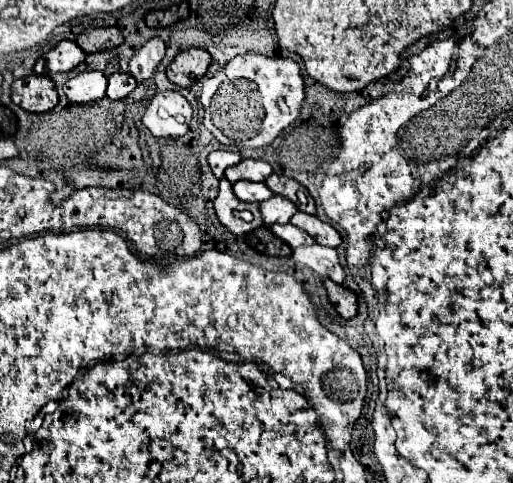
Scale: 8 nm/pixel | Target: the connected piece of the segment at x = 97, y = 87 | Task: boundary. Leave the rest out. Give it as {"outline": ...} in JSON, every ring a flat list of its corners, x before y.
{"outline":[[86,70,64,84,64,94,74,104,86,104,106,94,106,76,100,70]]}

